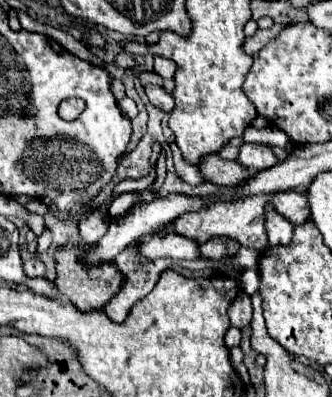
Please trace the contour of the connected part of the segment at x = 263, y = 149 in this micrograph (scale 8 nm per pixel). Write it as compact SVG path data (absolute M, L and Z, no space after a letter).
M243 144L239 148L239 162L245 168L253 170L253 172L261 172L261 170L267 170L267 168L275 166L279 160L273 154L273 150L267 148L267 146L261 146L261 144Z

